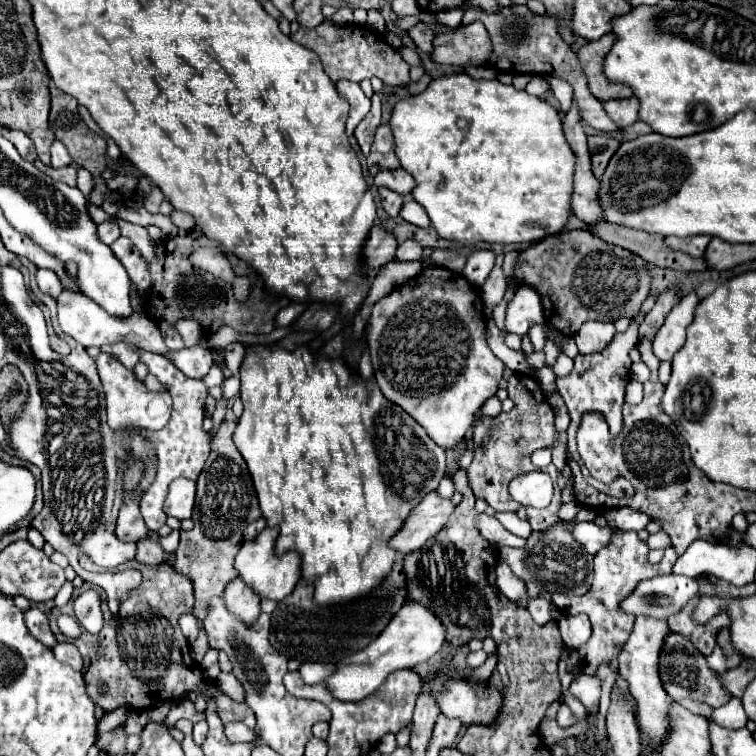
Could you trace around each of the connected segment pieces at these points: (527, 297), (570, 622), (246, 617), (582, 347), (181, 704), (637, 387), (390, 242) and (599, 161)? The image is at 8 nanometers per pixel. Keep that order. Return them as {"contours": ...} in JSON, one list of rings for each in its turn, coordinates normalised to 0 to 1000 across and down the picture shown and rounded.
{"contours":[[[[689,378],[681,386],[681,392],[671,407],[671,421],[668,421],[671,439],[692,444],[692,442],[697,442],[697,437],[702,431],[718,429],[718,426],[721,426],[721,413],[718,413],[716,392],[710,389],[708,381]]],[[[742,812],[737,825],[739,825],[742,841],[745,841],[750,857],[761,857],[763,860],[779,847],[782,825],[779,825],[779,817],[774,812],[761,812],[761,815]]],[[[311,765],[311,767],[298,778],[295,794],[298,794],[300,807],[303,807],[316,823],[321,823],[324,828],[332,828],[332,825],[343,817],[343,812],[345,812],[340,788],[335,788],[335,786],[329,783],[329,778],[324,778],[324,772],[321,772],[316,765]]],[[[774,426],[758,450],[769,468],[792,466],[800,455],[806,455],[808,444],[813,442],[813,431],[808,426]]],[[[237,926],[237,929],[231,929],[226,934],[226,939],[221,944],[221,958],[229,960],[237,950],[247,950],[247,952],[253,952],[258,958],[258,955],[269,952],[271,944],[261,944],[258,937],[255,937],[255,931],[253,931],[253,926]]],[[[835,503],[835,508],[829,511],[829,521],[827,521],[827,529],[832,534],[845,534],[851,526],[851,508],[848,505],[840,505]]],[[[493,299],[491,302],[491,310],[488,310],[488,317],[483,323],[483,354],[485,357],[499,357],[501,352],[517,347],[522,341],[522,333],[525,333],[525,315],[512,307],[507,299]]],[[[787,177],[787,180],[779,180],[776,188],[779,188],[779,201],[782,201],[784,230],[787,230],[787,235],[795,235],[795,230],[803,222],[803,214],[819,196],[819,185],[800,180],[800,177]]]]}

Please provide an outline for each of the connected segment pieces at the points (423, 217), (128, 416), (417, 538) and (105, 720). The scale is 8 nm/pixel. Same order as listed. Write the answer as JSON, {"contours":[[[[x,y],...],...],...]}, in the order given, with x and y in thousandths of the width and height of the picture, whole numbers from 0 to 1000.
{"contours":[[[[541,262],[533,275],[530,275],[530,283],[528,283],[533,291],[554,299],[554,302],[565,302],[567,299],[567,286],[562,280],[562,275],[557,270],[552,270],[546,262]]],[[[131,468],[128,471],[128,492],[136,505],[139,526],[142,526],[142,558],[149,569],[155,566],[194,566],[213,569],[226,550],[226,524],[221,519],[205,521],[194,519],[189,505],[179,500],[176,489],[168,489],[152,471]]],[[[567,651],[546,675],[549,677],[538,683],[530,704],[515,714],[515,722],[533,733],[552,728],[570,714],[589,696],[602,667],[594,659],[583,659],[578,651]]],[[[157,934],[157,937],[152,937],[152,939],[147,939],[147,942],[139,942],[131,952],[128,952],[128,963],[131,963],[131,971],[139,971],[139,968],[147,968],[152,960],[157,960],[157,958],[163,958],[165,952],[168,952],[168,947],[171,947],[171,937],[165,937],[165,934]]]]}

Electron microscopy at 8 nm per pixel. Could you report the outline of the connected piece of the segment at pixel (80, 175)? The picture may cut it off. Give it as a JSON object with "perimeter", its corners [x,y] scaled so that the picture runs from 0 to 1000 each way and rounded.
{"perimeter":[[[104,222],[104,228],[102,228],[102,249],[107,254],[112,254],[115,259],[120,254],[120,230],[112,222]]]}

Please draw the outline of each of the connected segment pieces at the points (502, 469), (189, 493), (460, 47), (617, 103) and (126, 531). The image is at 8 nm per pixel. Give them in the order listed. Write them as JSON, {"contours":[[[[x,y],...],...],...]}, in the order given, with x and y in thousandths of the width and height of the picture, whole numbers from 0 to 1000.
{"contours":[[[[679,495],[673,500],[673,505],[697,505],[697,521],[684,521],[687,511],[684,508],[673,508],[676,521],[673,524],[684,524],[679,542],[676,545],[665,545],[657,553],[649,556],[631,556],[626,563],[626,587],[628,587],[628,606],[623,611],[623,616],[618,619],[618,632],[620,632],[620,643],[628,651],[631,659],[642,659],[647,664],[649,672],[655,672],[657,677],[684,677],[689,672],[689,667],[684,667],[676,656],[673,656],[673,638],[694,624],[705,624],[710,622],[702,611],[702,601],[710,593],[724,593],[731,587],[731,574],[734,574],[734,563],[731,563],[731,542],[718,521],[718,516],[713,513],[710,503],[694,495]]],[[[250,632],[229,635],[218,661],[218,680],[231,683],[237,688],[253,685],[253,675],[258,667],[258,643],[258,635]]],[[[626,29],[618,37],[607,34],[597,45],[581,45],[573,53],[570,79],[597,87],[636,87],[647,77],[647,45],[636,29]]],[[[827,130],[827,132],[808,132],[800,146],[806,151],[806,156],[816,164],[816,169],[829,169],[843,159],[843,130]]],[[[173,656],[165,659],[165,667],[157,675],[155,685],[155,712],[160,714],[176,714],[181,717],[184,712],[194,709],[197,698],[192,696],[187,677],[184,677],[184,664]]]]}

